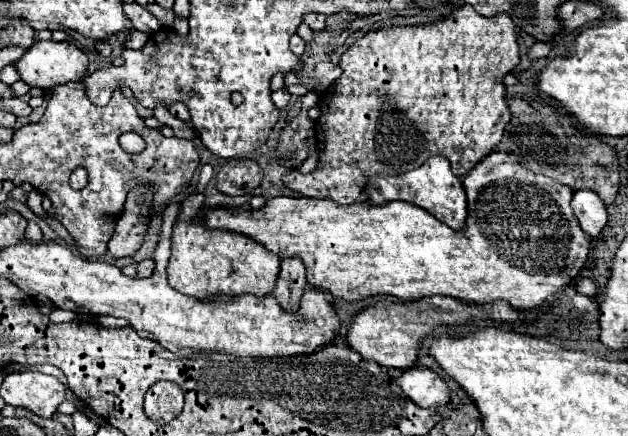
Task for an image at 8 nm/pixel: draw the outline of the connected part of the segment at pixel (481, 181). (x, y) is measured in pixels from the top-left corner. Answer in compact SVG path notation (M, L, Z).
M492 152L480 160L466 176L464 190L468 194L468 220L464 230L452 230L436 220L430 212L408 202L374 204L336 204L328 198L288 198L280 196L262 210L214 208L202 210L208 228L234 230L262 242L280 258L300 256L306 266L306 280L316 288L328 290L346 302L362 300L376 294L392 294L400 300L418 300L424 296L450 296L470 304L490 304L506 300L518 312L546 308L560 288L578 276L586 264L590 236L582 232L572 208L572 190L564 184L524 170L514 156Z

